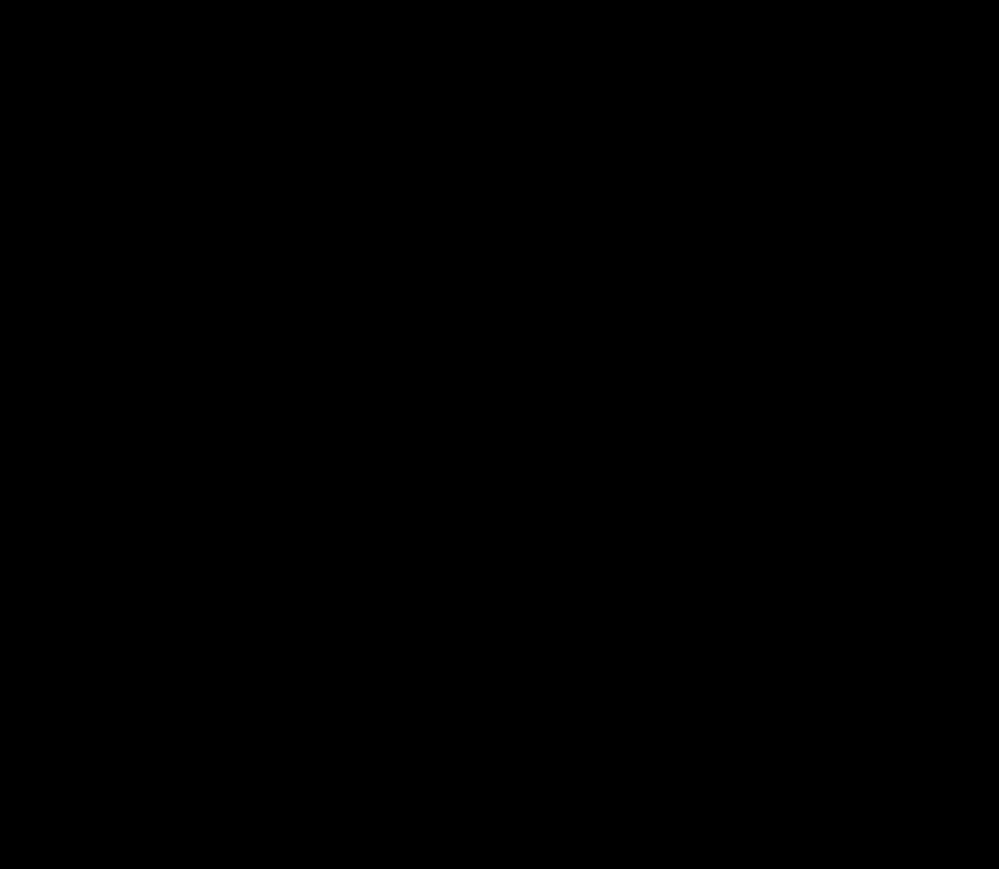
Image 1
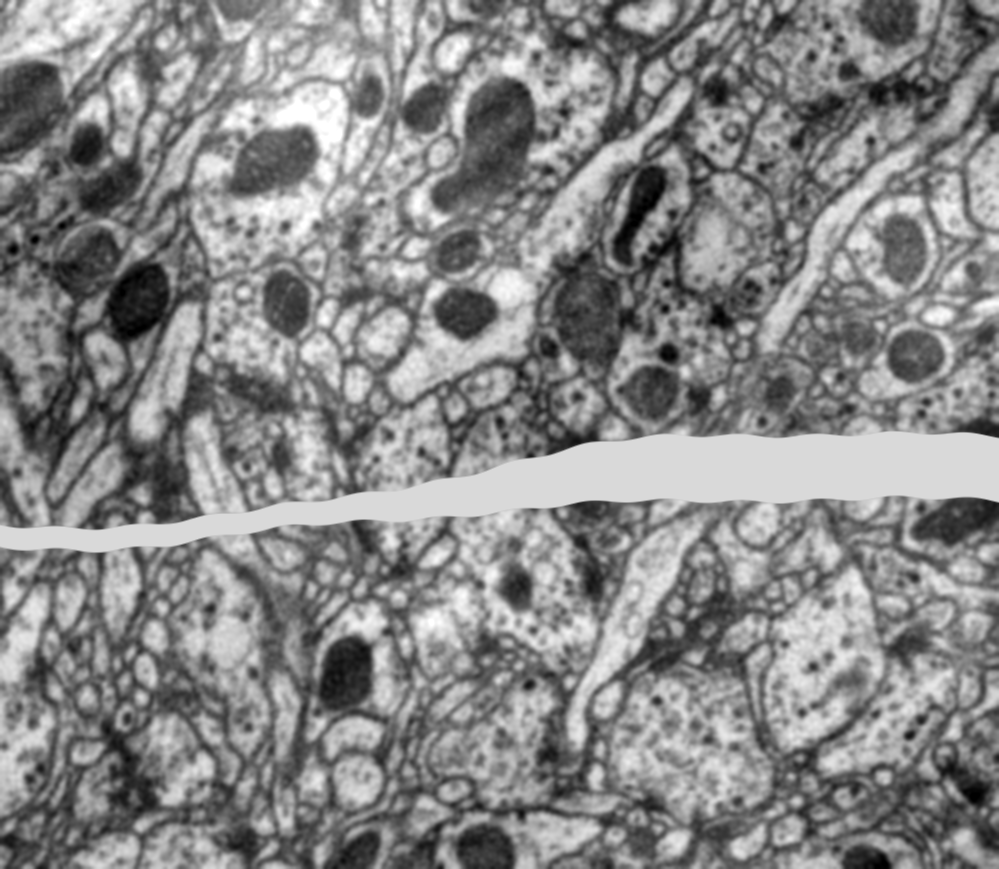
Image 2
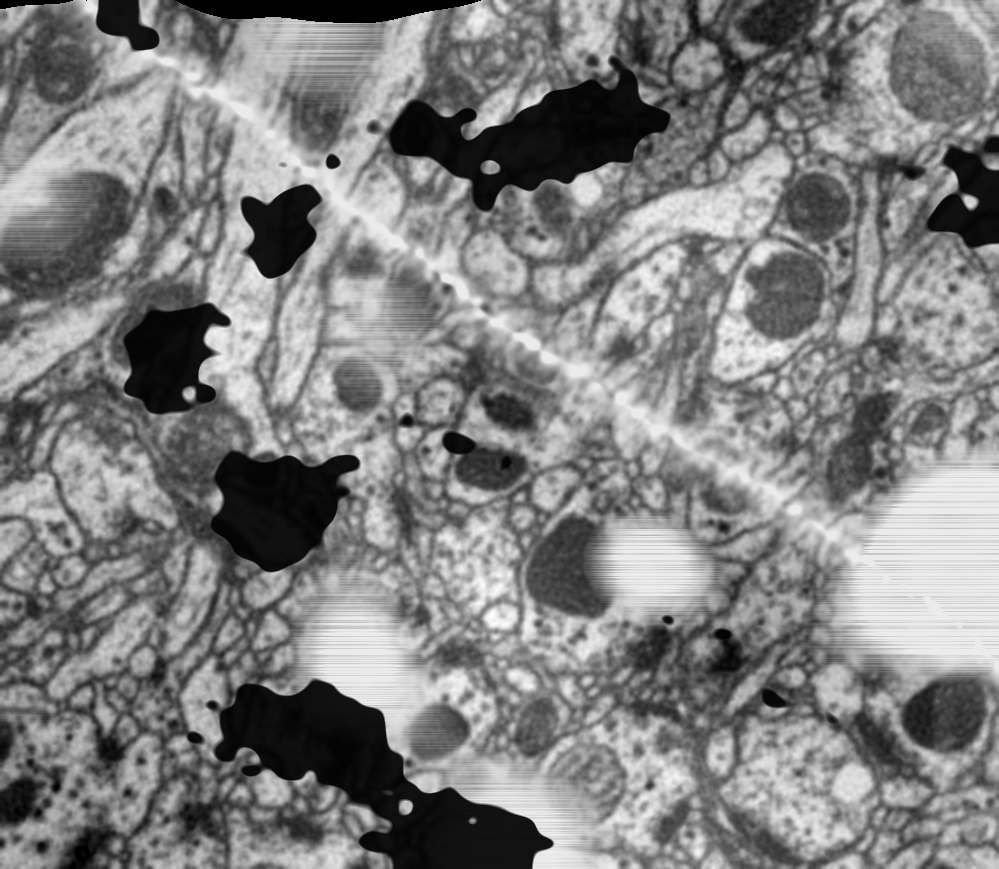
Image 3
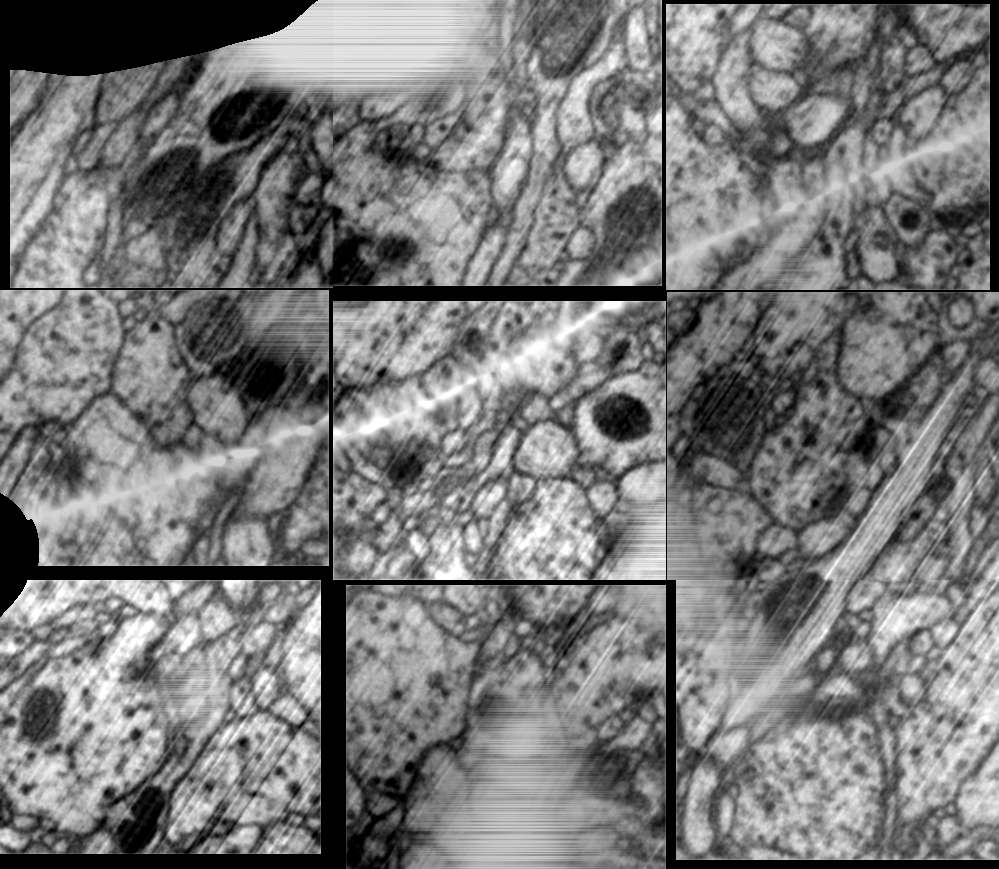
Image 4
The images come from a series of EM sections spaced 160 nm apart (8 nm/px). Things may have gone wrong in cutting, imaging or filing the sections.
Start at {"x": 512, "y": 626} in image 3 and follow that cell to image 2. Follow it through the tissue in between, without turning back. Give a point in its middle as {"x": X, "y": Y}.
{"x": 442, "y": 550}

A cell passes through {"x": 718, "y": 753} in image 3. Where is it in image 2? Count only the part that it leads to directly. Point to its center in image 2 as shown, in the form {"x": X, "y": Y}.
{"x": 608, "y": 703}

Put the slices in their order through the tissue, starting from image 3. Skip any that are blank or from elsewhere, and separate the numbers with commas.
3, 2, 4

